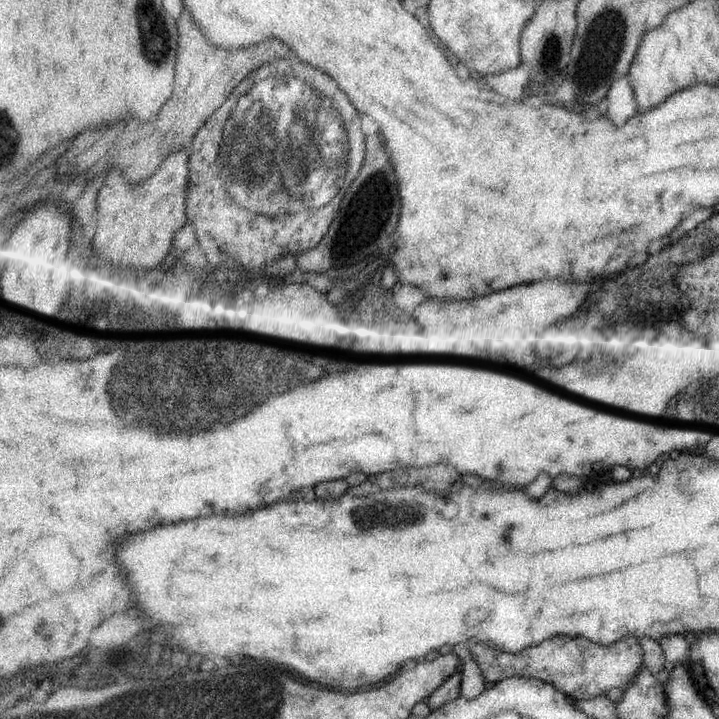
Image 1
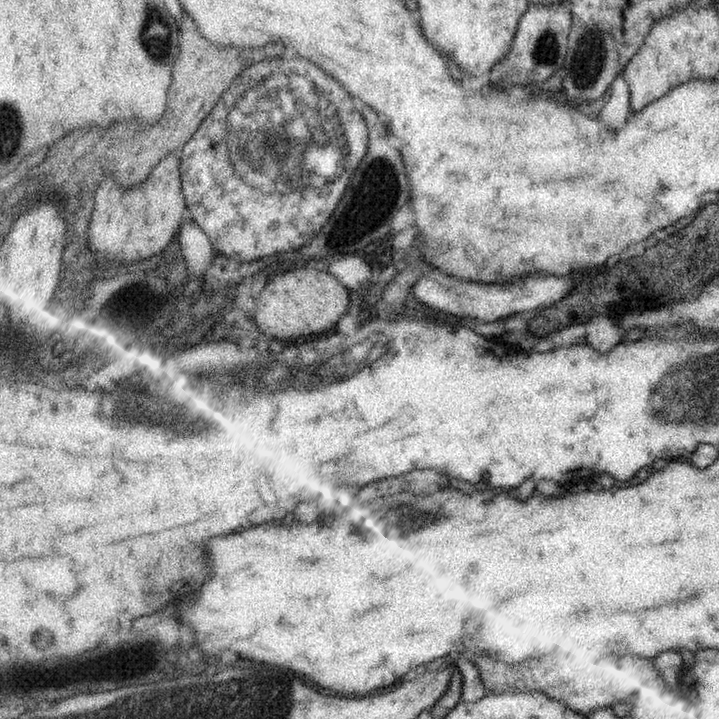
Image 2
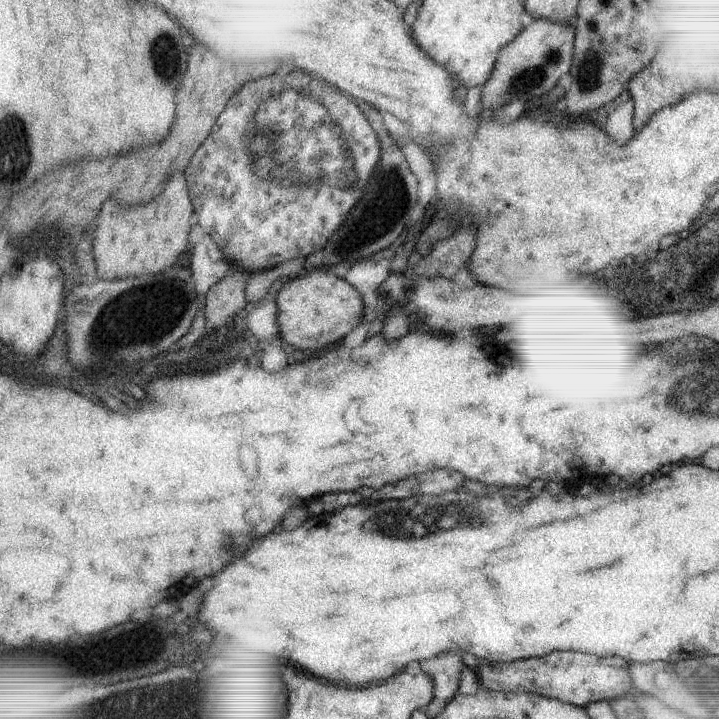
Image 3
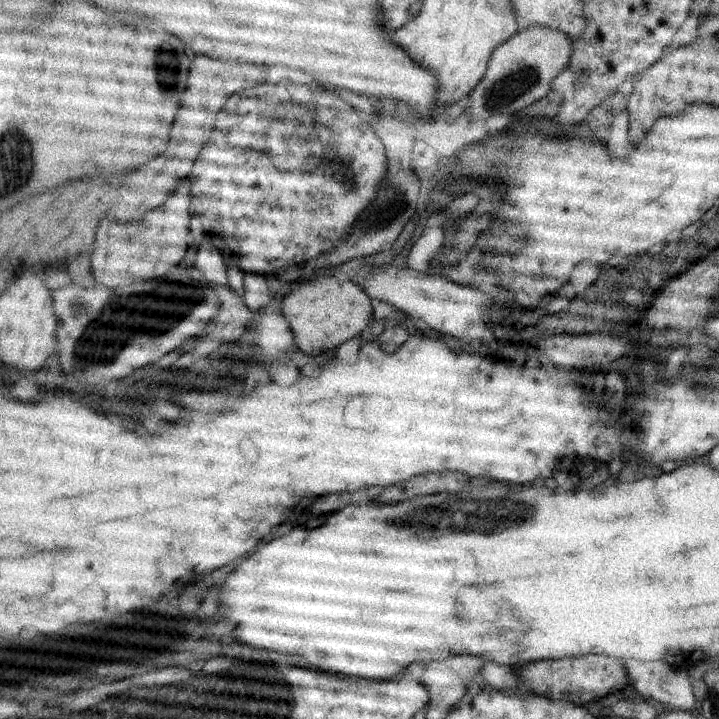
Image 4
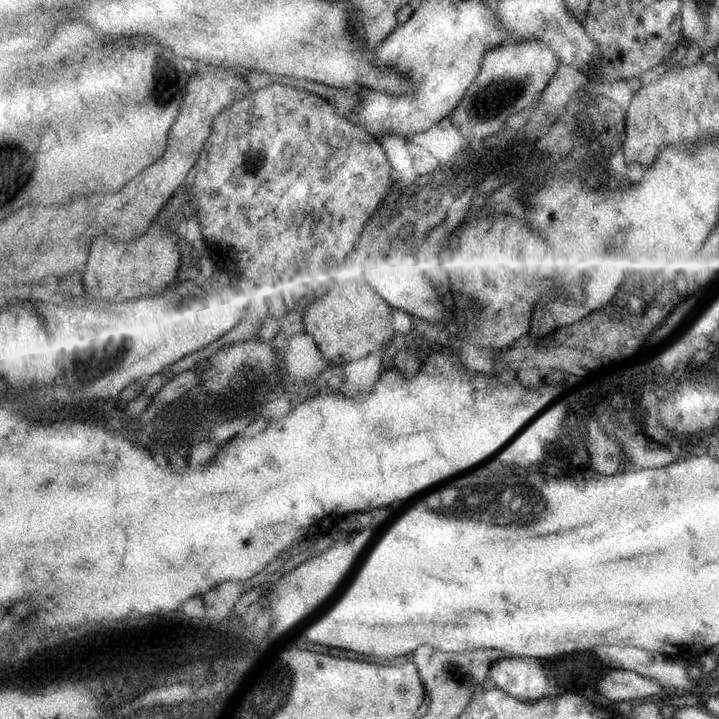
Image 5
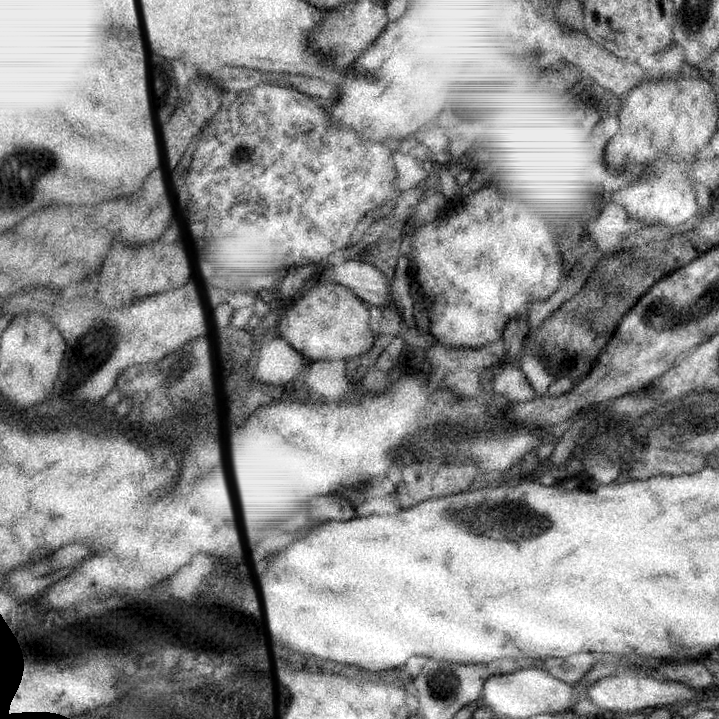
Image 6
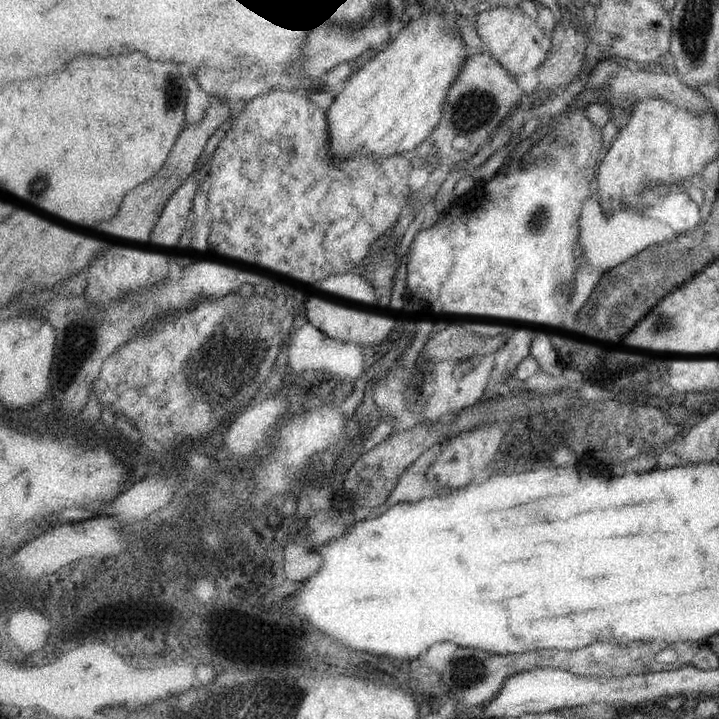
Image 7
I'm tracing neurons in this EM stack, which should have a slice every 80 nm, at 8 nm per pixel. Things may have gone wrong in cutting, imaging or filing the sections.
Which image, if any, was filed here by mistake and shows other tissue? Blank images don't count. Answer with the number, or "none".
none

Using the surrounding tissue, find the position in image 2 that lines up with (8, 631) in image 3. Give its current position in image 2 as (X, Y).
(15, 636)

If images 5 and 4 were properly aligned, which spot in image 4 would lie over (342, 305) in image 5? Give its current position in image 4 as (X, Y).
(327, 298)

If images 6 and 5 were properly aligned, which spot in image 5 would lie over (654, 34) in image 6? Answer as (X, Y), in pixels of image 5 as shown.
(658, 41)

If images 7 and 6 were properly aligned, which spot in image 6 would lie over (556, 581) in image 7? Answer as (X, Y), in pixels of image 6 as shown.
(547, 590)

